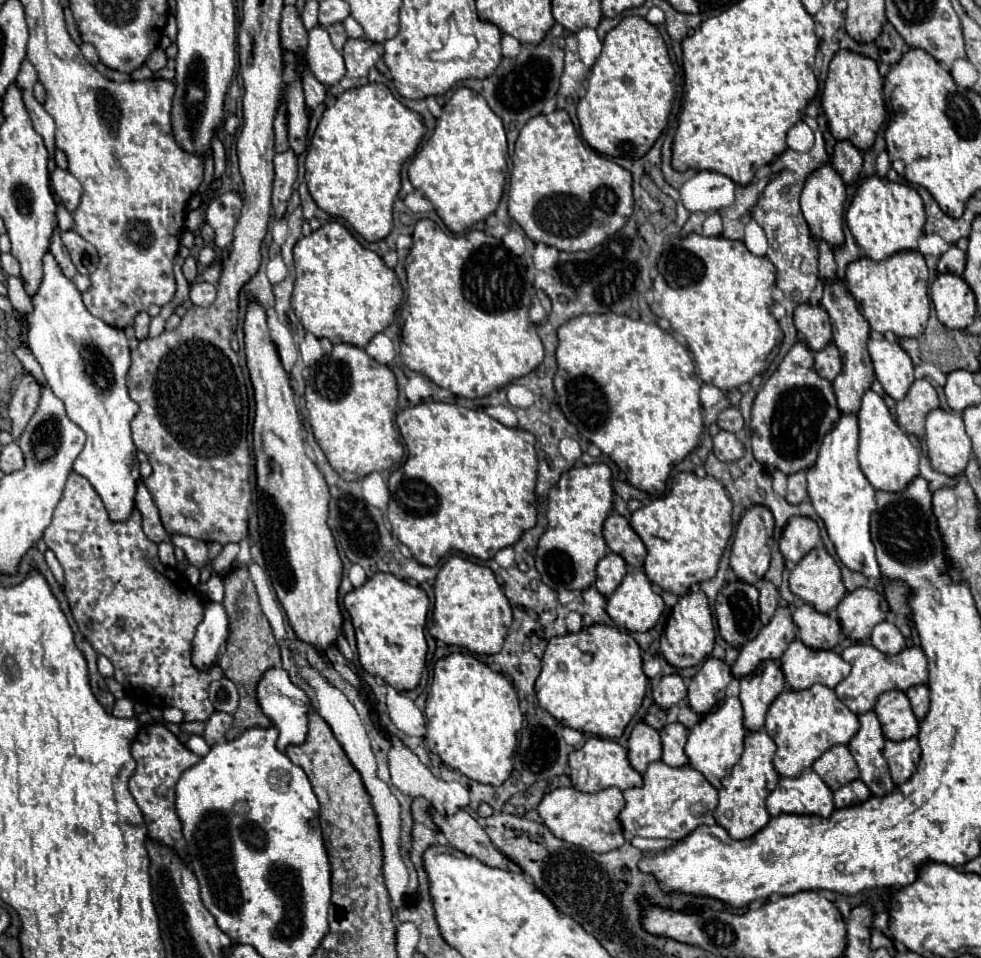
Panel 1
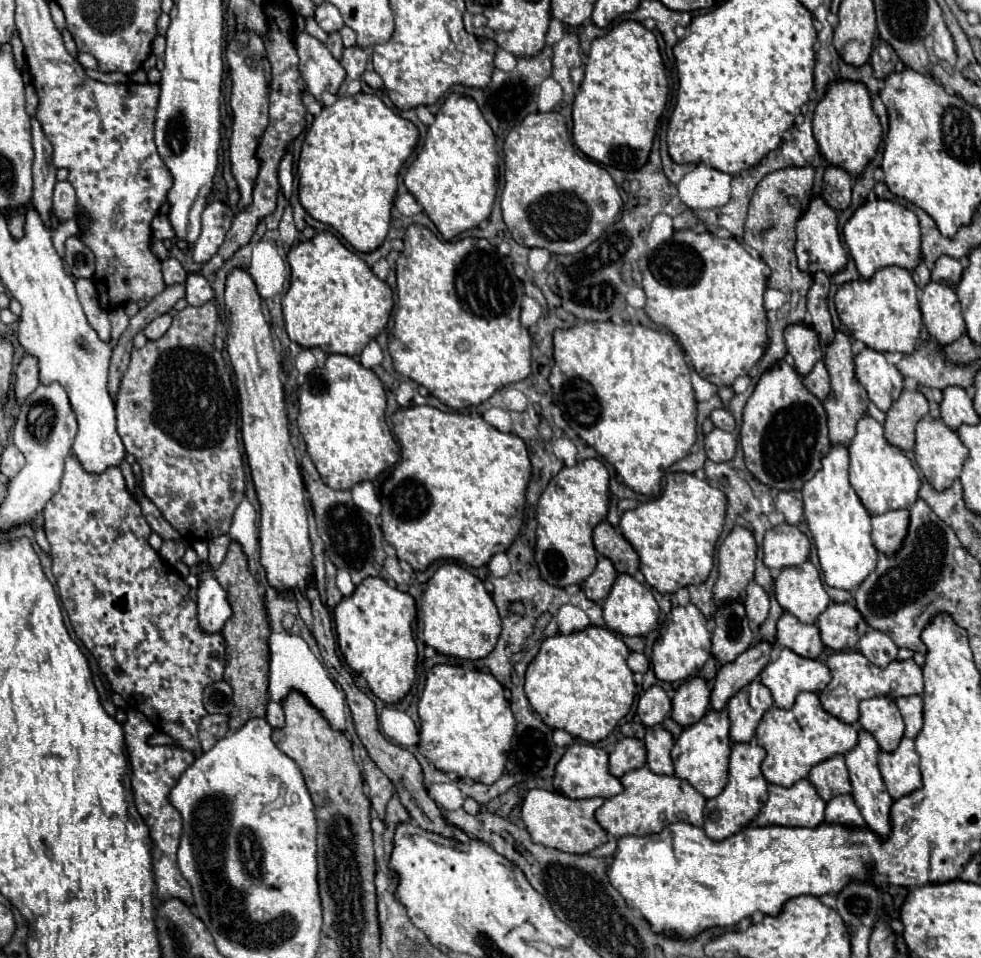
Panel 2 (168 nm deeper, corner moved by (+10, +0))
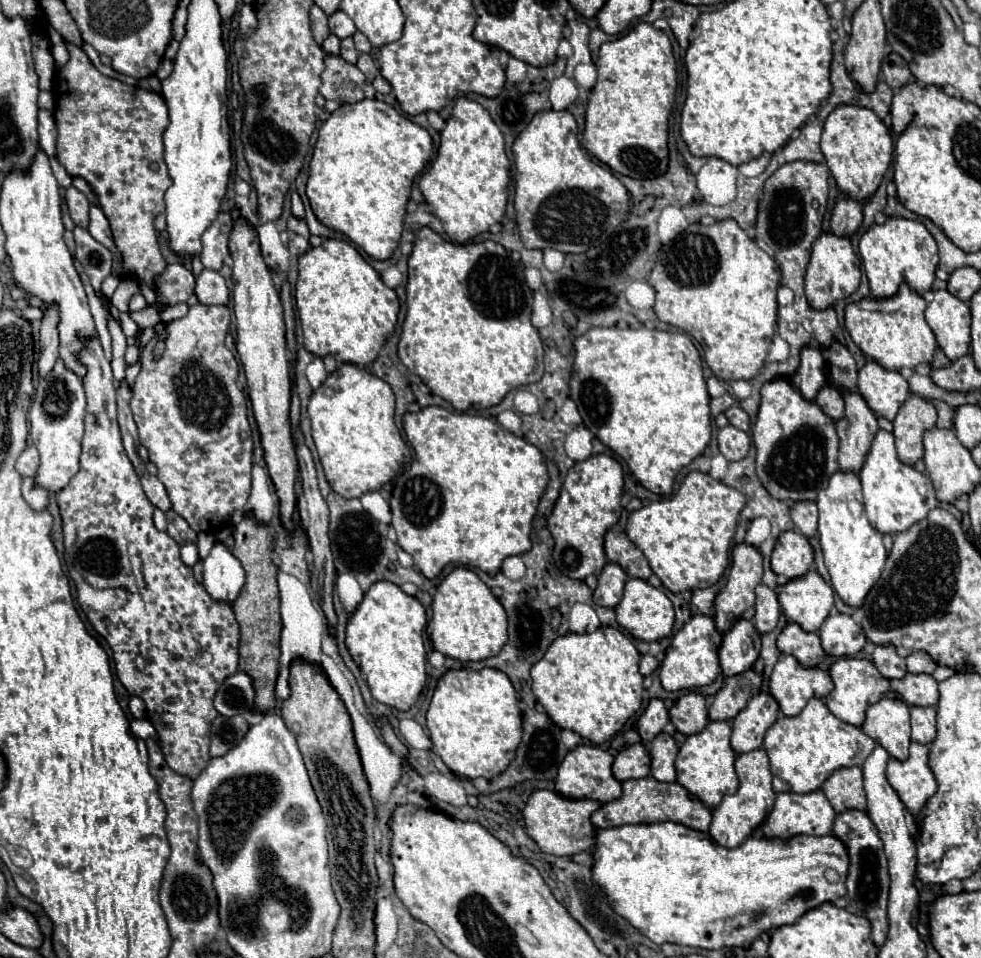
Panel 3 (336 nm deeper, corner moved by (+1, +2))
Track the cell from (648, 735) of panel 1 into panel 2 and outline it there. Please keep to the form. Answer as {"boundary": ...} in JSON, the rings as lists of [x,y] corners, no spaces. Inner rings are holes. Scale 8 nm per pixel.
{"boundary":[[[624,738],[616,744],[616,750],[610,754],[610,774],[620,778],[634,768],[642,768],[646,764],[646,748],[644,742],[636,738]]]}

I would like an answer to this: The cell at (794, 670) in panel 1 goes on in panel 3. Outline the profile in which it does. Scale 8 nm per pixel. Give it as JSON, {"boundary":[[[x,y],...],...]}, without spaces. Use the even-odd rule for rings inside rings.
{"boundary":[[[783,654],[773,668],[769,688],[781,712],[785,716],[797,716],[807,706],[809,698],[825,698],[833,690],[833,680],[829,672],[805,668],[795,656]]]}

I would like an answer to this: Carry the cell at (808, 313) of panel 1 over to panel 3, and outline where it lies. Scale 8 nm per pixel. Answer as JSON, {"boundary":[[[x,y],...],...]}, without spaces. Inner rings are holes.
{"boundary":[[[803,346],[801,350],[801,364],[799,364],[801,384],[799,390],[807,400],[813,400],[819,392],[819,386],[827,382],[827,364],[823,352],[813,346]]]}

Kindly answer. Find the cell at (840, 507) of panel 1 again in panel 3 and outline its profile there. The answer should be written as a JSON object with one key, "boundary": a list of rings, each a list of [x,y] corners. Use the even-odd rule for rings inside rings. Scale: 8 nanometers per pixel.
{"boundary":[[[837,470],[831,476],[829,486],[819,492],[817,508],[819,508],[819,540],[831,576],[831,584],[845,604],[861,606],[863,598],[881,576],[881,570],[887,560],[887,550],[883,546],[883,534],[869,524],[863,512],[863,494],[859,476],[849,470]]]}

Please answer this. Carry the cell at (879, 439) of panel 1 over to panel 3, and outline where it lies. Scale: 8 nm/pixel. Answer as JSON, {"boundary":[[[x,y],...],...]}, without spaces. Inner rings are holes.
{"boundary":[[[879,430],[873,436],[871,450],[865,458],[863,468],[859,470],[859,479],[863,486],[867,518],[883,534],[897,534],[907,530],[911,524],[923,520],[929,514],[929,510],[937,506],[946,508],[961,521],[961,513],[952,504],[941,503],[937,500],[935,488],[931,480],[927,478],[927,474],[899,460],[895,444],[893,444],[893,434],[887,430]]]}

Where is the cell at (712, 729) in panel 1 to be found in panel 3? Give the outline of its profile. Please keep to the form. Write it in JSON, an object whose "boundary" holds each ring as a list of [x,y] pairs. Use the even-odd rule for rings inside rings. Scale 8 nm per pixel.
{"boundary":[[[711,720],[707,726],[687,736],[685,744],[679,750],[679,756],[675,760],[677,768],[677,782],[685,786],[691,794],[695,794],[707,808],[715,808],[725,794],[735,794],[739,788],[739,778],[735,772],[735,750],[729,744],[731,738],[731,726],[723,720]]]}

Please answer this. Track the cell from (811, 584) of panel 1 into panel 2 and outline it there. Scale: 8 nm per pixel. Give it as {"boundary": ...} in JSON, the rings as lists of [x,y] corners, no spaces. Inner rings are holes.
{"boundary":[[[806,560],[804,564],[800,566],[792,566],[792,568],[784,568],[780,572],[780,576],[776,578],[774,582],[774,594],[776,594],[776,600],[778,604],[782,606],[784,612],[796,616],[802,624],[816,624],[818,616],[828,608],[830,604],[830,598],[822,586],[822,580],[820,580],[820,572],[812,566],[810,560]]]}

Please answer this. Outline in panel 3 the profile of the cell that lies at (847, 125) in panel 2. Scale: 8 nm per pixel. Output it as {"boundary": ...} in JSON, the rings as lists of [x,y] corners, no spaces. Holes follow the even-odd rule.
{"boundary":[[[841,104],[825,120],[821,152],[825,154],[827,166],[835,176],[839,190],[857,202],[865,202],[877,190],[889,168],[893,158],[893,138],[873,110],[865,106]]]}

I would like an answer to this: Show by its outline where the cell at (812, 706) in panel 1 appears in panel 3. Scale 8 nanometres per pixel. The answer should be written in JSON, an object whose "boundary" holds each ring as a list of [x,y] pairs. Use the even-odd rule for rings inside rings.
{"boundary":[[[811,698],[799,716],[781,716],[765,734],[763,748],[771,760],[773,790],[807,794],[825,782],[841,766],[861,766],[875,742],[857,726],[835,718],[823,700]]]}

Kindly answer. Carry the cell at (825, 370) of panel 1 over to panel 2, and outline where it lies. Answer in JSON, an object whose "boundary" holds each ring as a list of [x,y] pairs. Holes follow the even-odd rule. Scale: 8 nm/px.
{"boundary":[[[822,360],[816,362],[812,372],[802,378],[802,384],[808,388],[808,392],[818,396],[818,400],[822,400],[822,402],[826,400],[826,396],[830,394],[830,376],[828,376],[826,366],[824,366]]]}

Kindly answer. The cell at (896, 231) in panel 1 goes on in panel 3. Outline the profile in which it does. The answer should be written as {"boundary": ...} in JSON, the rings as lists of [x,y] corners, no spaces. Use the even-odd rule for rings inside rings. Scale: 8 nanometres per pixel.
{"boundary":[[[891,216],[883,224],[873,224],[859,238],[859,254],[869,278],[871,294],[875,298],[893,296],[901,282],[907,282],[919,294],[931,290],[939,256],[937,256],[937,242],[923,222]]]}

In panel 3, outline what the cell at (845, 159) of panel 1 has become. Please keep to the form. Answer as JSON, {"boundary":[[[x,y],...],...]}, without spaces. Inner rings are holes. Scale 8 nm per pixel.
{"boundary":[[[839,192],[833,216],[831,216],[831,230],[837,236],[851,236],[863,220],[863,206],[861,202],[845,196]]]}

